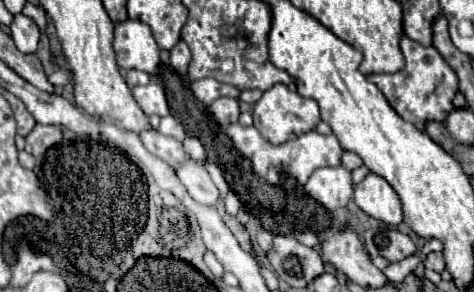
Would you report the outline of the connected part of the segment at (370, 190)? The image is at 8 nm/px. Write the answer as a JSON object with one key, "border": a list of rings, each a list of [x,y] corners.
{"border":[[[367,174],[363,182],[355,186],[355,198],[357,206],[367,212],[369,216],[385,222],[385,224],[399,224],[401,222],[401,200],[393,192],[391,184],[377,176]]]}

